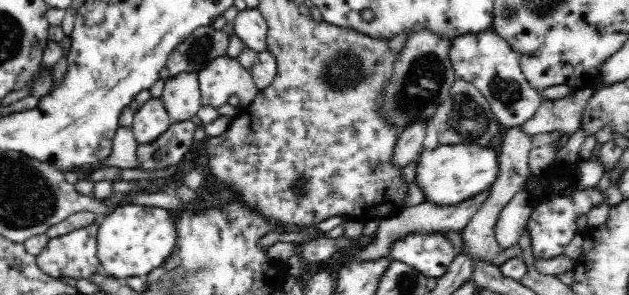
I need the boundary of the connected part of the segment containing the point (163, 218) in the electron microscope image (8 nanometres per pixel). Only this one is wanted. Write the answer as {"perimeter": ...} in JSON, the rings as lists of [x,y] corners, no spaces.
{"perimeter":[[[126,204],[118,207],[110,215],[99,220],[97,256],[102,264],[104,273],[115,279],[127,279],[139,277],[145,279],[148,273],[162,267],[170,255],[178,247],[178,224],[174,220],[176,214],[168,209],[155,206],[143,206],[138,204]]]}

